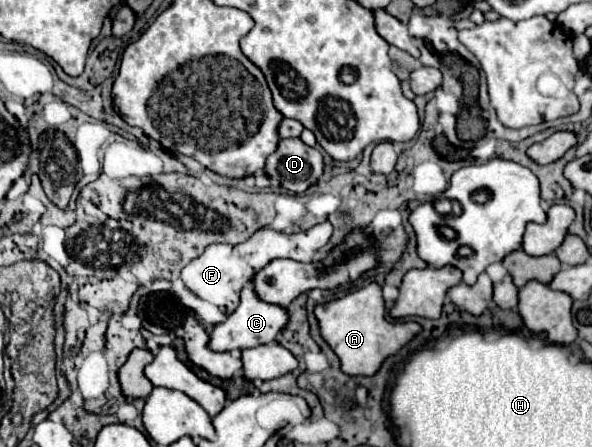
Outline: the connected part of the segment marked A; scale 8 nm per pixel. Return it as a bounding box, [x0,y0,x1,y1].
[315,284,421,376]

